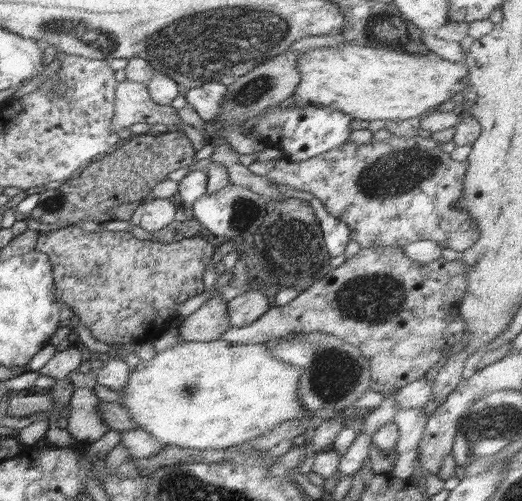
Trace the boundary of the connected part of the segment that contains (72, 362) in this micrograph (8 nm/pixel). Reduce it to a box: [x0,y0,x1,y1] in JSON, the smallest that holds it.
[38,340,84,382]

